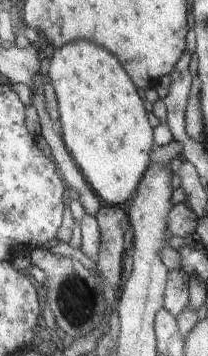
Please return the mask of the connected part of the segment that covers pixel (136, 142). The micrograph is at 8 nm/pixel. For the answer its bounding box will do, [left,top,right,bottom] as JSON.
[48,41,154,206]

